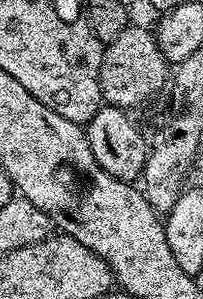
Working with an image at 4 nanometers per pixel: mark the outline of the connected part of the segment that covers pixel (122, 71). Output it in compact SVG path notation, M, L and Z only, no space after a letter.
M129 26L104 44L100 67L100 95L105 105L133 110L144 104L170 80L170 65L162 54L155 35L144 28Z

